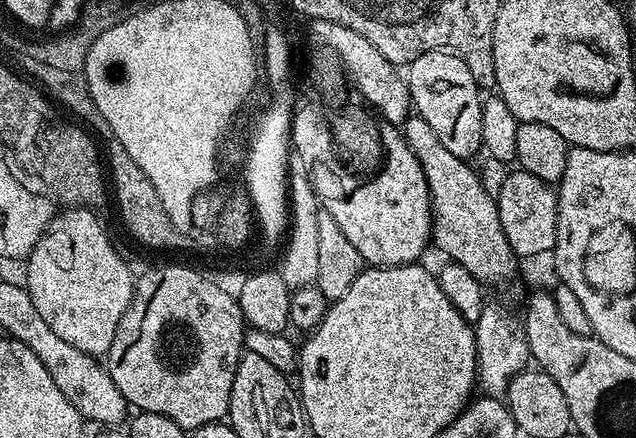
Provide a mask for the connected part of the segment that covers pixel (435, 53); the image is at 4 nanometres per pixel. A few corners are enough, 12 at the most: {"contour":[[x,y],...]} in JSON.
{"contour":[[448,49],[407,66],[416,116],[439,143],[482,152],[482,90]]}

